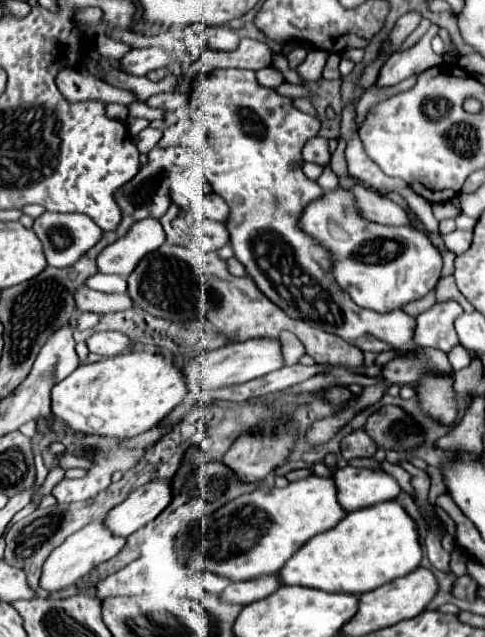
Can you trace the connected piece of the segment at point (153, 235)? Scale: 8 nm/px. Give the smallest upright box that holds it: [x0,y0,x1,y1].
[97,219,165,277]

